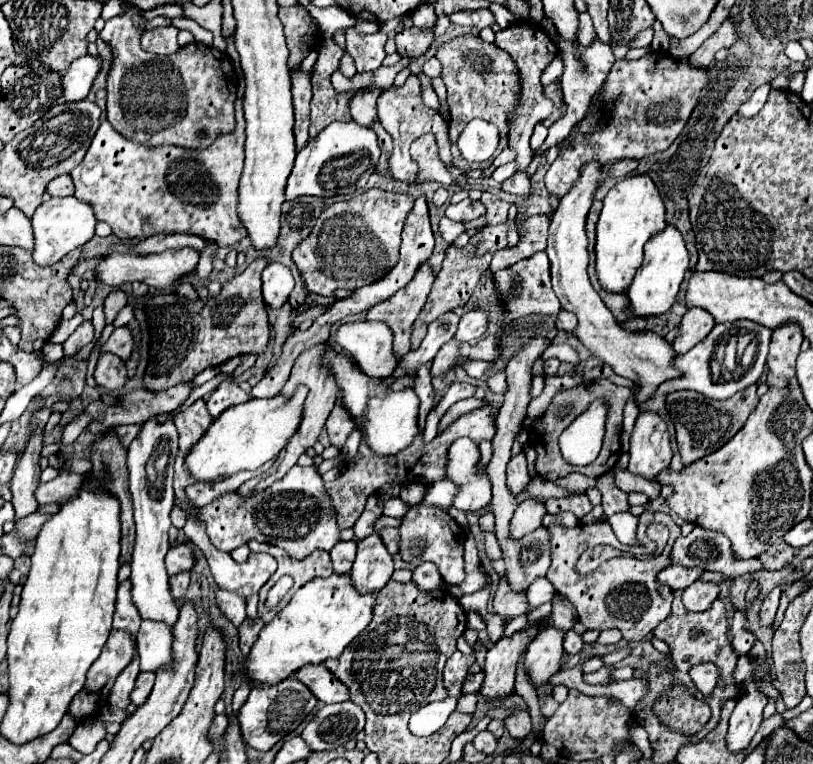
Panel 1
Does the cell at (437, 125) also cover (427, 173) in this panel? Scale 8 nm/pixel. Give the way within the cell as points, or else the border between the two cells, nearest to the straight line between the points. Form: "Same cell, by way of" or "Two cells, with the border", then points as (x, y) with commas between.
Two cells, with the border (418, 182), (419, 167), (418, 162), (411, 156), (411, 146), (422, 135), (432, 134), (435, 137), (439, 158), (448, 169), (452, 169)

